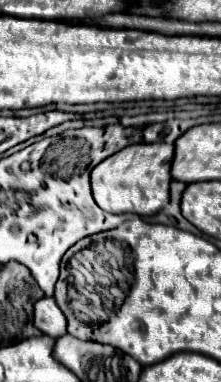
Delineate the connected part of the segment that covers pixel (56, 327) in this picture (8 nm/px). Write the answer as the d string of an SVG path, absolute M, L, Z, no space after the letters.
M42 298L34 308L34 324L38 330L52 338L60 338L66 334L66 316L54 302L54 298Z

